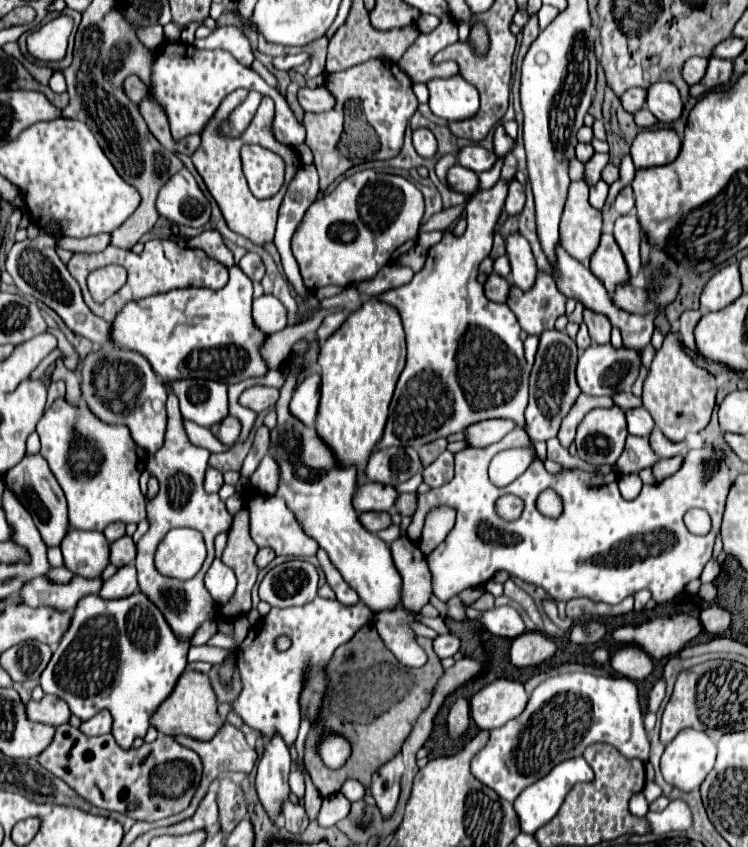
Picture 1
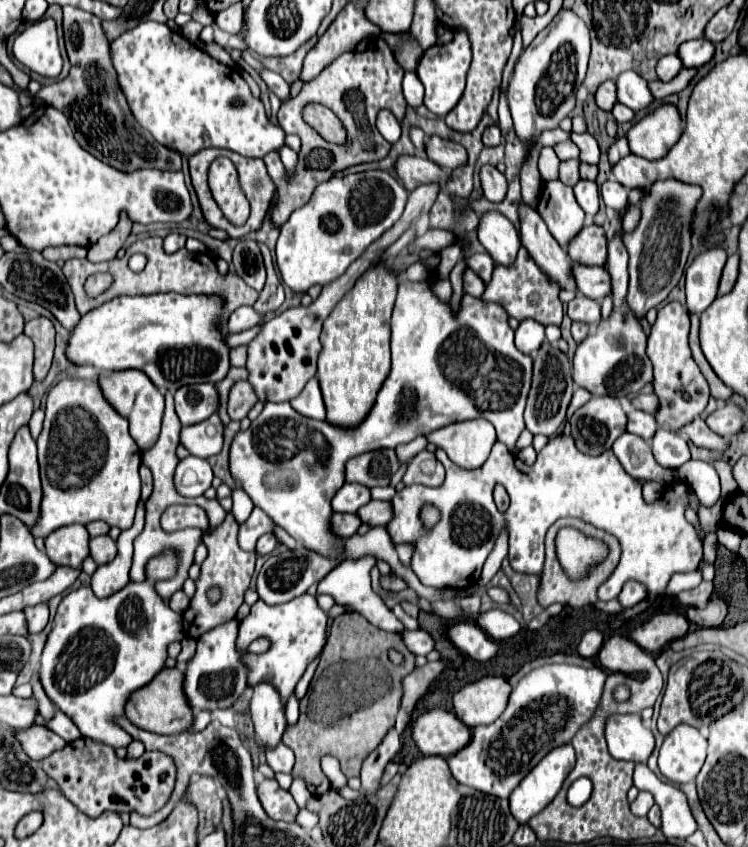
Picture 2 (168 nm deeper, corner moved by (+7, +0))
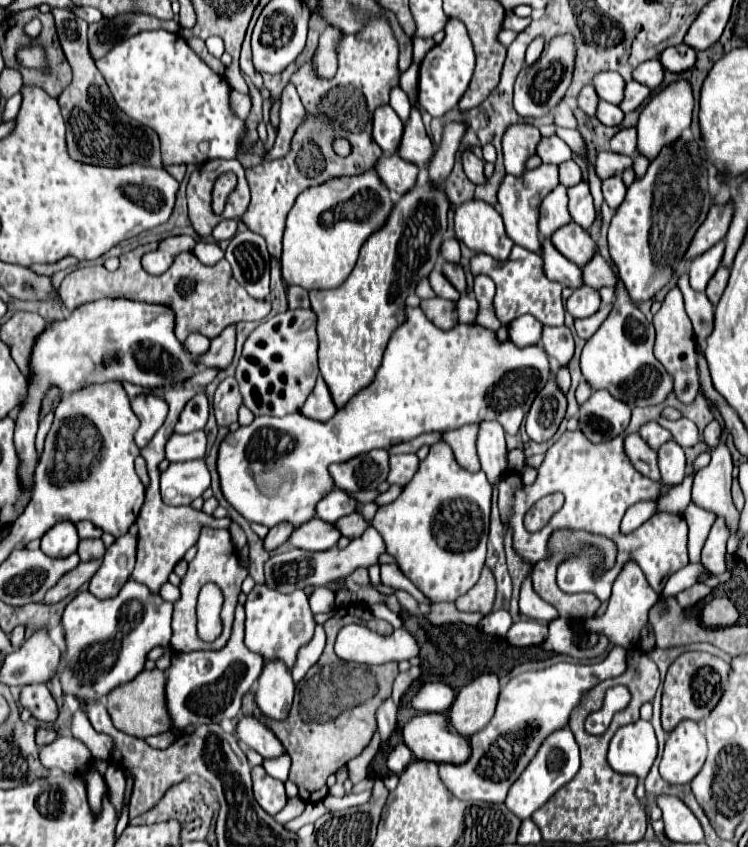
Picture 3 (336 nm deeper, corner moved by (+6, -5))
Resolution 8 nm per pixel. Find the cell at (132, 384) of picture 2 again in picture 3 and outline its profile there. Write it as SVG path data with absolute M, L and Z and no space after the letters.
M152 393L136 395L130 401L130 405L132 405L132 411L136 413L136 417L140 419L140 429L136 431L134 441L142 449L152 441L156 431L162 427L164 419L168 415L168 405L160 395L152 395Z

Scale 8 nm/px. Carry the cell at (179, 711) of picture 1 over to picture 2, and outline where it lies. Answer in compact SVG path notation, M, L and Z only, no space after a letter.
M163 668L147 686L135 690L125 702L125 716L141 730L155 734L179 734L191 728L193 710L187 708L183 696L183 672L177 668Z

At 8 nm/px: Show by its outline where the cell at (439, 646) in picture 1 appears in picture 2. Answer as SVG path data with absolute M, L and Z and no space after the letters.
M403 630L401 638L413 654L427 656L433 650L433 638L425 630Z

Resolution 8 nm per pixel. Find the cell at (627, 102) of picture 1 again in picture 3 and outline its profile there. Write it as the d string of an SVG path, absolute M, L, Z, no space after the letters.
M586 85L582 91L580 91L580 95L578 95L578 105L580 105L580 109L586 113L586 115L596 115L596 105L598 105L598 93L596 93L596 89L594 89L594 85Z

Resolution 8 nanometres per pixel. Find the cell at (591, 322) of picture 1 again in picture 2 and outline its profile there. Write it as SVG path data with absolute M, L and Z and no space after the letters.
M577 294L569 302L567 314L569 314L571 320L579 320L579 322L587 322L587 324L595 326L601 320L601 304L597 300L591 300L587 296L579 296Z

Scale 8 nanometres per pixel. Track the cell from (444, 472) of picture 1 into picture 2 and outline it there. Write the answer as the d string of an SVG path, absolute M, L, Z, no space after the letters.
M427 450L413 456L407 464L407 472L403 476L403 484L427 484L427 486L439 486L445 478L443 466L435 460L435 456Z

